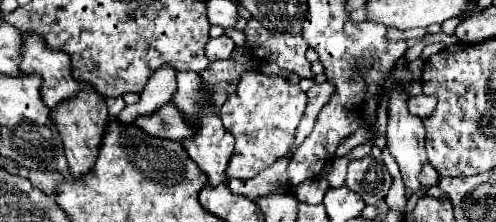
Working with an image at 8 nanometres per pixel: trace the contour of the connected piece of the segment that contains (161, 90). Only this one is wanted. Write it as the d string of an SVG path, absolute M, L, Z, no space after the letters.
M162 67L162 71L154 73L154 79L146 85L146 91L142 91L140 101L124 107L118 115L118 121L132 123L138 115L150 115L154 109L162 107L170 101L170 95L174 95L174 75L176 71L170 71L170 67Z

